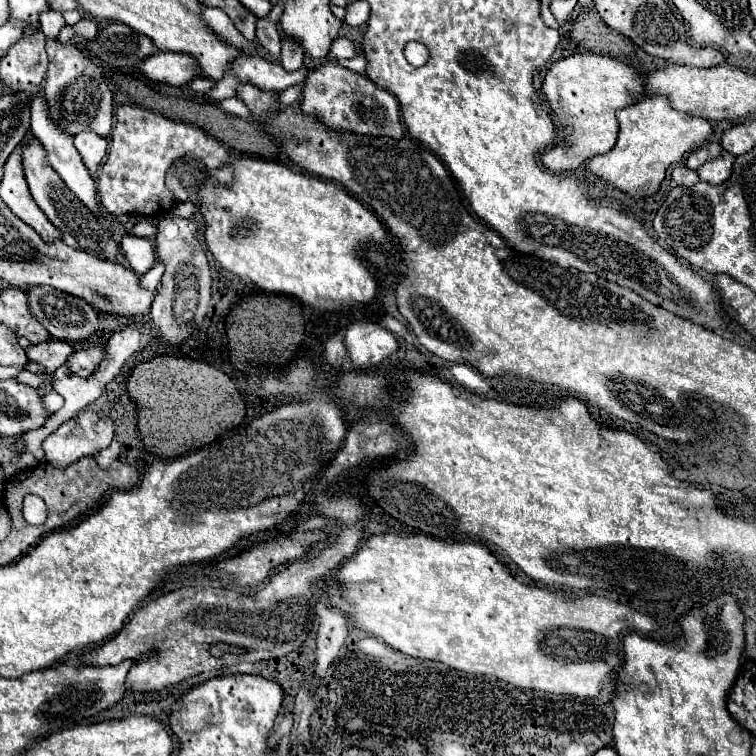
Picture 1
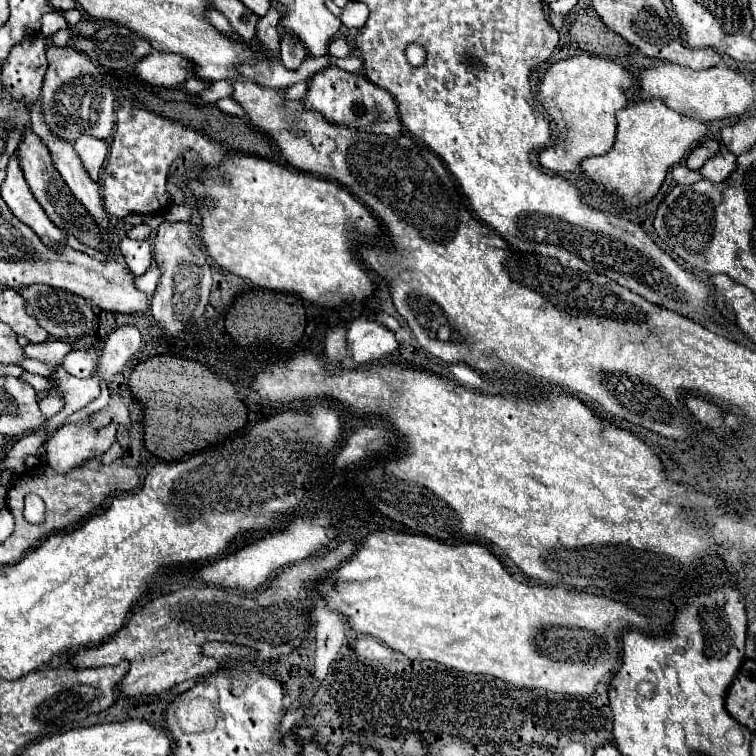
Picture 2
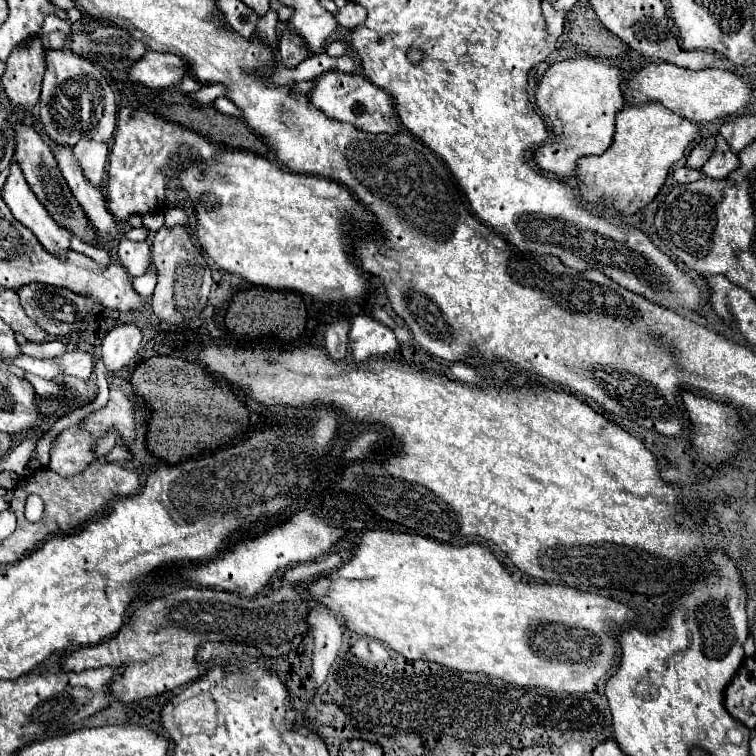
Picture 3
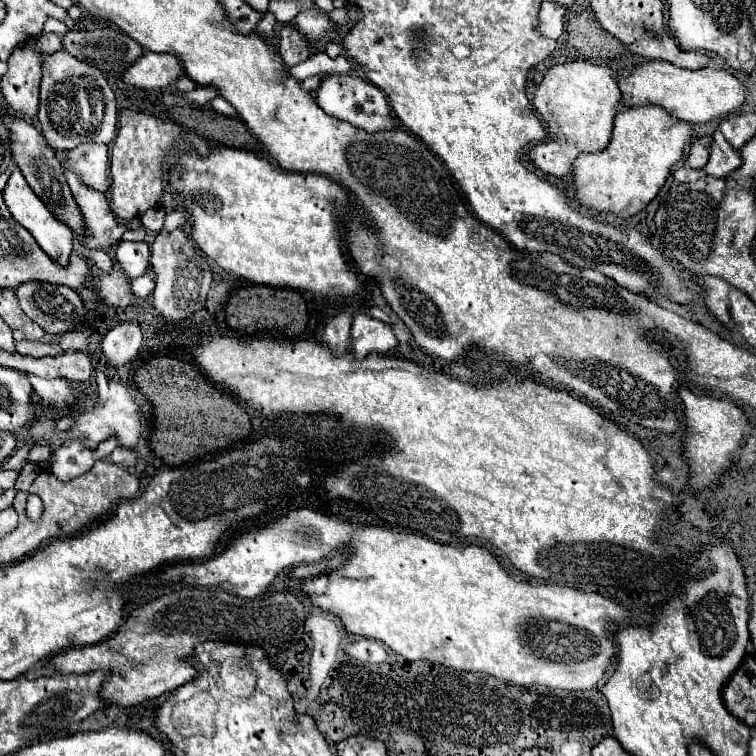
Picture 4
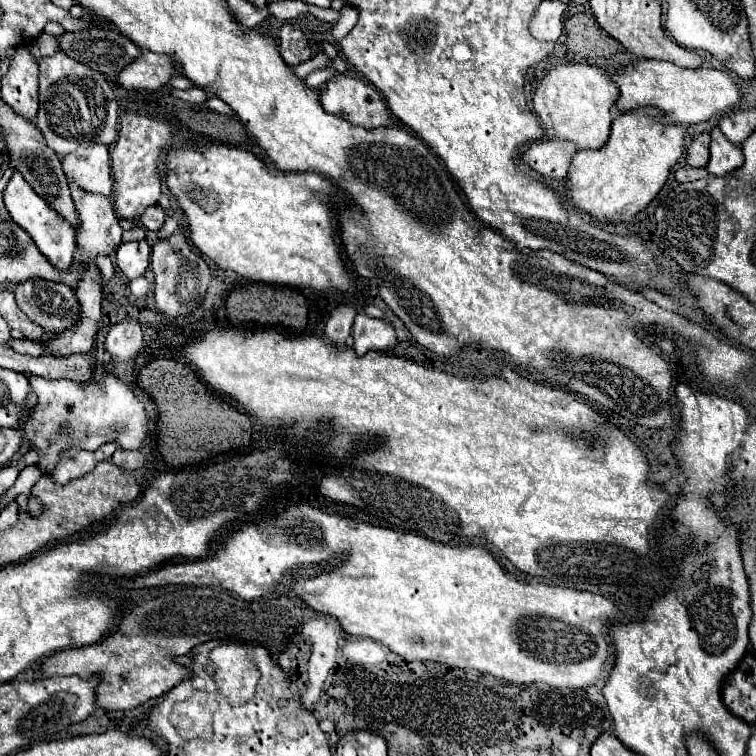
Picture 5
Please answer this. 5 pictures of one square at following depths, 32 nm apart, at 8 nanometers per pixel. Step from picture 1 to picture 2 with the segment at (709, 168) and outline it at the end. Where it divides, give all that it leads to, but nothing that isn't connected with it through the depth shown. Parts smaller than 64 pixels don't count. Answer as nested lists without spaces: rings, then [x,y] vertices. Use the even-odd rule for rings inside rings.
[[[720,144],[720,152],[716,156],[712,156],[702,168],[700,168],[700,174],[706,178],[706,180],[712,180],[712,182],[722,182],[730,176],[730,172],[736,168],[736,156],[732,152],[726,150],[724,144]]]

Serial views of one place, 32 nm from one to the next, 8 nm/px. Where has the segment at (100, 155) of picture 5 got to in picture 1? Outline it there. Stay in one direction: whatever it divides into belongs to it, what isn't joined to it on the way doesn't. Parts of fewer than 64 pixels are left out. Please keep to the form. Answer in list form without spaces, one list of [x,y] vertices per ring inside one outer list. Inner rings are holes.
[[[82,132],[80,136],[74,138],[74,146],[80,152],[80,156],[84,160],[84,166],[88,168],[90,176],[96,178],[98,168],[100,168],[104,156],[106,156],[108,140],[106,138],[100,138],[100,136],[92,134],[92,132]]]

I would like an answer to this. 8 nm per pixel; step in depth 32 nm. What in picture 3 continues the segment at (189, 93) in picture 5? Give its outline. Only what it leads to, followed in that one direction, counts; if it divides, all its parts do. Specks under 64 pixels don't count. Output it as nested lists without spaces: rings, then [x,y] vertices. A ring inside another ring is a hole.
[[[208,84],[208,86],[202,86],[200,90],[192,92],[192,94],[190,94],[190,98],[192,98],[192,100],[196,100],[196,102],[200,102],[200,104],[212,104],[216,98],[224,96],[224,92],[226,92],[226,88],[224,88],[224,86]]]

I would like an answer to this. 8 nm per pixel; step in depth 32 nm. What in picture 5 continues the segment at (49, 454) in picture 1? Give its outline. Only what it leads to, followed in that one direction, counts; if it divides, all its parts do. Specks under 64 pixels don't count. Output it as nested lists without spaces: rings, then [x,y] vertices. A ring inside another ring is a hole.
[[[104,444],[96,452],[84,452],[78,448],[72,448],[62,454],[62,462],[58,464],[58,476],[52,476],[56,484],[68,484],[74,478],[80,478],[82,474],[88,474],[94,470],[94,466],[106,458],[110,458],[118,450],[118,444]]]

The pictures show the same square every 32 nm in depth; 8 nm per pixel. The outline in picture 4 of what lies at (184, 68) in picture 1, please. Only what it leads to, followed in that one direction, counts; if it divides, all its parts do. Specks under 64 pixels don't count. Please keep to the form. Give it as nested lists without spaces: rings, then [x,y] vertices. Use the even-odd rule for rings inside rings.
[[[144,50],[140,60],[136,60],[130,68],[124,70],[122,82],[134,88],[156,90],[172,84],[180,74],[184,74],[184,70],[176,56]]]

